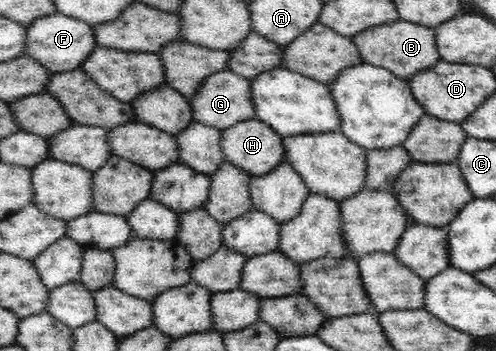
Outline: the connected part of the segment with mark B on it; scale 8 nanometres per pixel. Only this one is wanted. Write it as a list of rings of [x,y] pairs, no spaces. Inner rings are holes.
[[[394,21],[391,23],[371,26],[351,36],[352,42],[358,47],[364,63],[381,67],[403,80],[414,78],[420,70],[442,62],[438,49],[435,48],[435,28],[427,27],[408,21]]]

